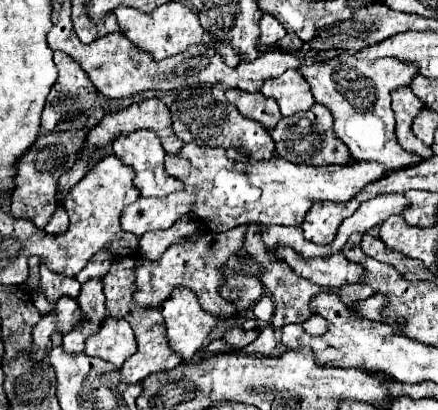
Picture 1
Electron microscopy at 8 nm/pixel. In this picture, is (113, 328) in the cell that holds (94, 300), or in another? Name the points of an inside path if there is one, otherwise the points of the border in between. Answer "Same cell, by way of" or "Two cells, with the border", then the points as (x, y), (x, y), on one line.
Two cells, with the border (84, 352), (85, 342), (90, 337), (92, 337), (92, 335), (97, 335), (101, 331), (102, 325), (105, 323), (105, 320), (107, 319), (108, 315)

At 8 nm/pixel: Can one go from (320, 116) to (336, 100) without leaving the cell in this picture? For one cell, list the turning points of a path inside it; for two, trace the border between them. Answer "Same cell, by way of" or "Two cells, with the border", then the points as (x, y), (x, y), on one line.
Two cells, with the border (317, 102), (325, 104), (326, 107), (330, 108), (333, 115), (334, 133), (348, 146), (354, 161)

